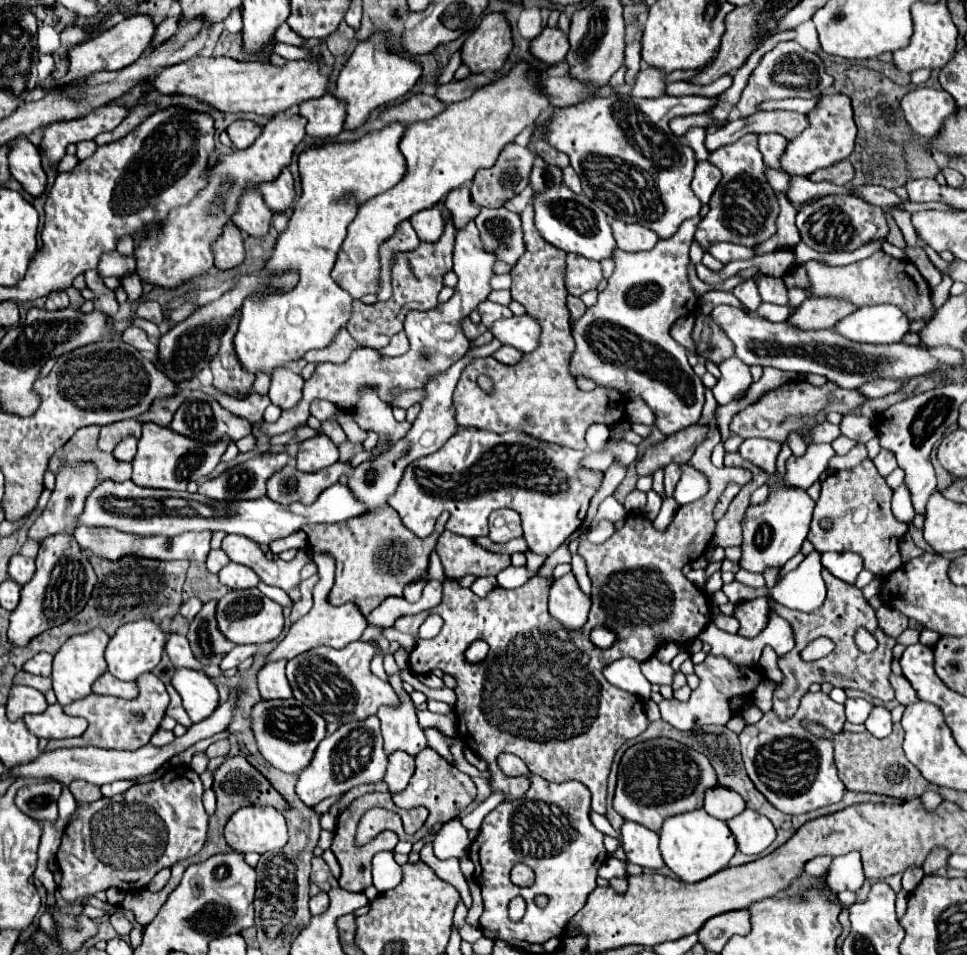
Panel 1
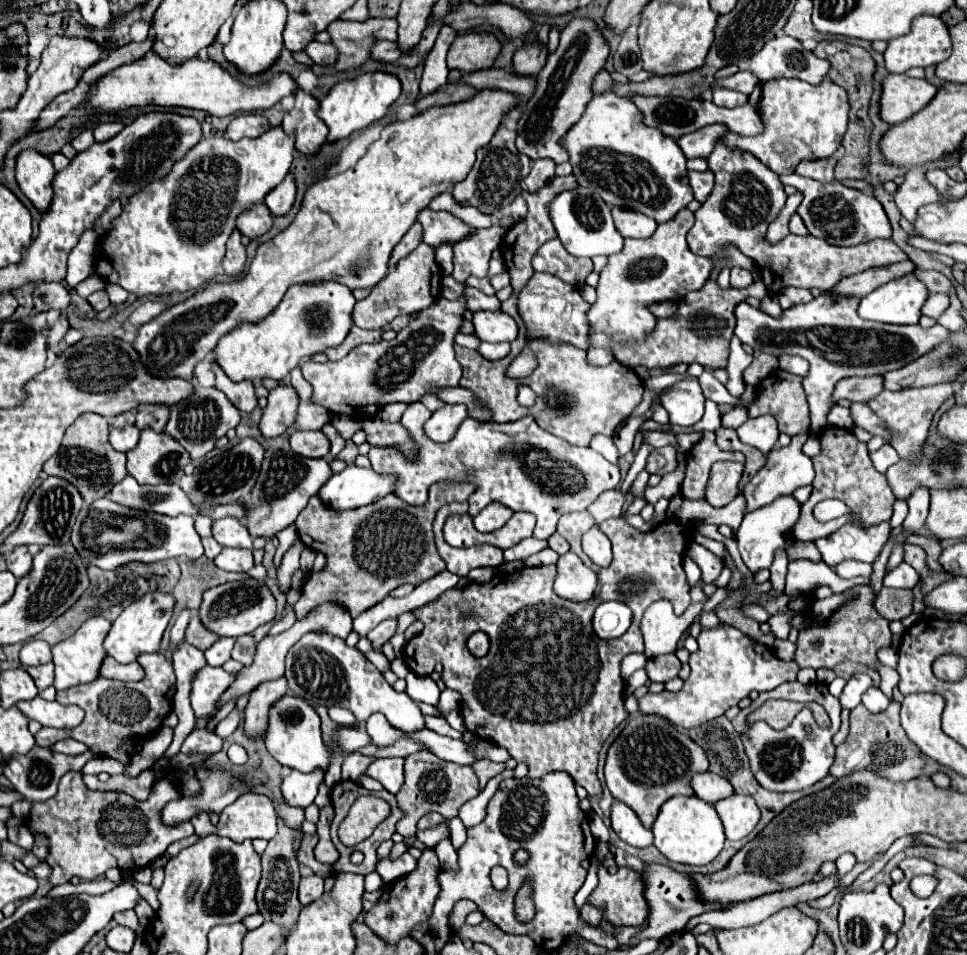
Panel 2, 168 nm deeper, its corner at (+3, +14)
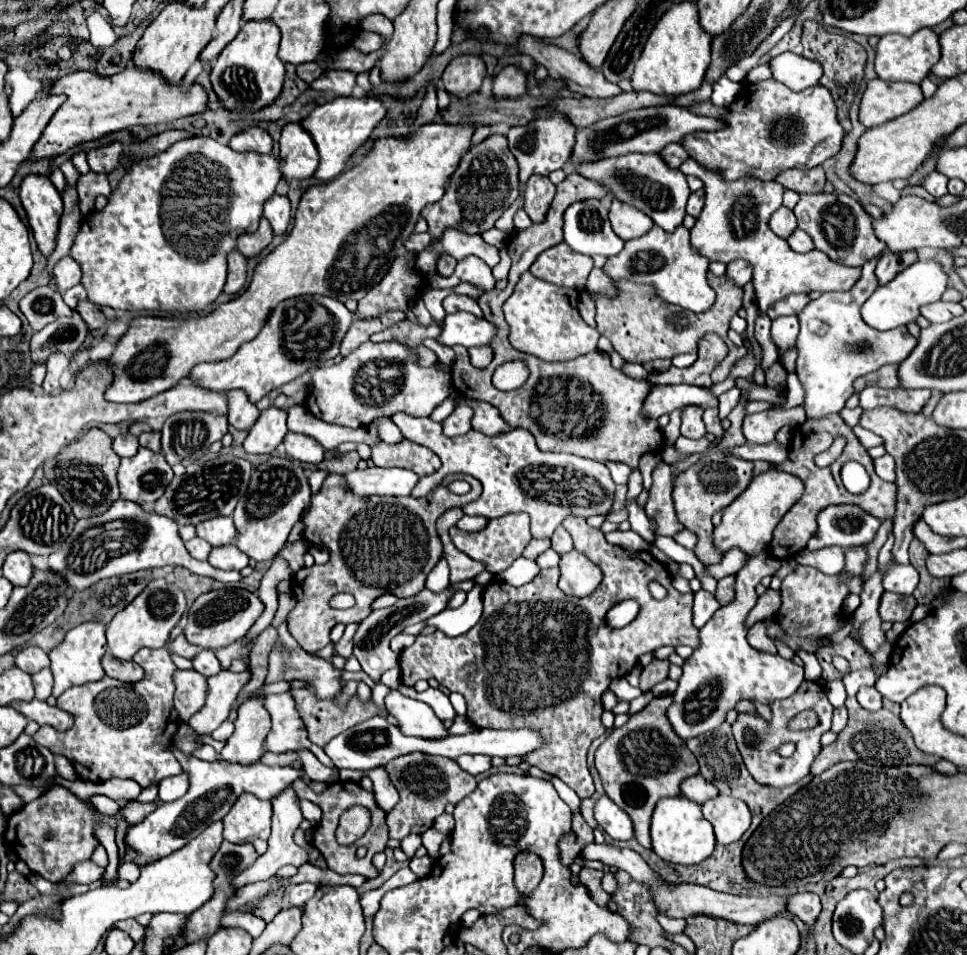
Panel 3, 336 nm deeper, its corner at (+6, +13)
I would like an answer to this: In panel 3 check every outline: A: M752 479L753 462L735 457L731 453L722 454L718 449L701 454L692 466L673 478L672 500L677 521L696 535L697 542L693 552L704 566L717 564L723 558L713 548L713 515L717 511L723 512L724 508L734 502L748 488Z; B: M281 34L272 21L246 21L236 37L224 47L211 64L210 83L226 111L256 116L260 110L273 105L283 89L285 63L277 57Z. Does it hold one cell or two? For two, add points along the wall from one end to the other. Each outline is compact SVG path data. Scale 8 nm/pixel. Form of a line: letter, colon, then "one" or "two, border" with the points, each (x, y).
A: one
B: one

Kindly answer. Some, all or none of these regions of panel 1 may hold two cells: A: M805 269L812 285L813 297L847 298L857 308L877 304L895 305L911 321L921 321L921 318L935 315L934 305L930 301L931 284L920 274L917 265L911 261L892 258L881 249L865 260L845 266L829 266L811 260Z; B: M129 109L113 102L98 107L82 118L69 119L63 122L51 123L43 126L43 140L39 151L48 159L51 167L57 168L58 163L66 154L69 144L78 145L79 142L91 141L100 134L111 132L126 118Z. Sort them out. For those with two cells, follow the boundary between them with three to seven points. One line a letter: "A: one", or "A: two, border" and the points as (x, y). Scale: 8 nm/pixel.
A: one
B: one

